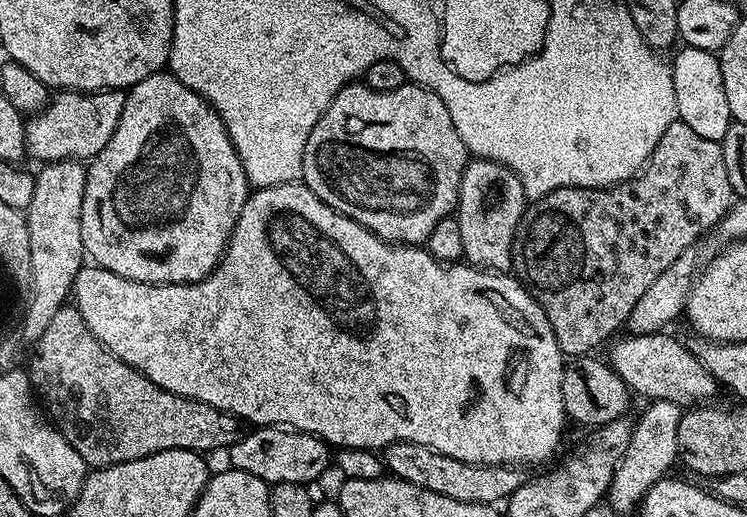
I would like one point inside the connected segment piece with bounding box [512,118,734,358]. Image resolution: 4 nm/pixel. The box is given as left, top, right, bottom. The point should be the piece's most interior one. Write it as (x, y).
(586, 255)

